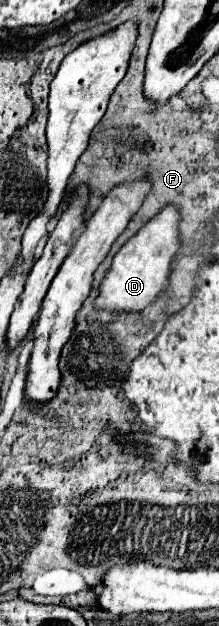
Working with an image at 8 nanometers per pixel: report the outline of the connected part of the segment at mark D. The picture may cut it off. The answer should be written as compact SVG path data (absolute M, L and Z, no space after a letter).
M175 206L163 208L149 224L145 224L113 258L113 264L101 282L101 294L95 300L97 308L111 312L141 312L169 284L171 260L179 248L179 212Z

